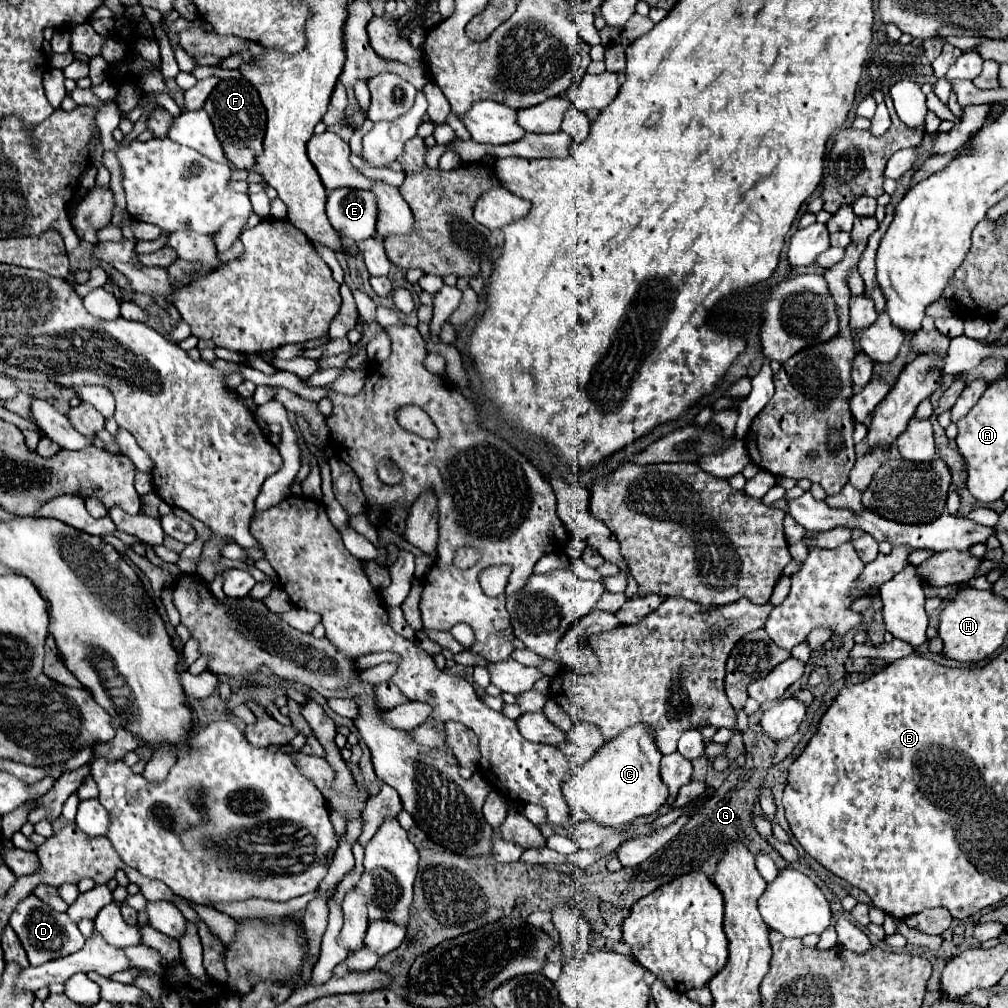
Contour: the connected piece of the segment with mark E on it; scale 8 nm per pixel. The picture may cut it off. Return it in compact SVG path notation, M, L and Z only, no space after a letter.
M335 189L327 197L327 217L333 229L355 243L373 237L377 205L371 191Z

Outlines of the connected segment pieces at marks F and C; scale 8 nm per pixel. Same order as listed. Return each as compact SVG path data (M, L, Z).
M221 79L207 97L203 109L209 113L215 133L233 167L249 169L255 163L255 157L263 151L263 135L267 125L267 113L257 89L247 79Z
M635 725L621 737L607 741L573 777L563 783L563 795L573 811L583 811L591 821L617 827L639 815L655 813L667 799L669 789L661 781L661 751L653 745L653 729Z

